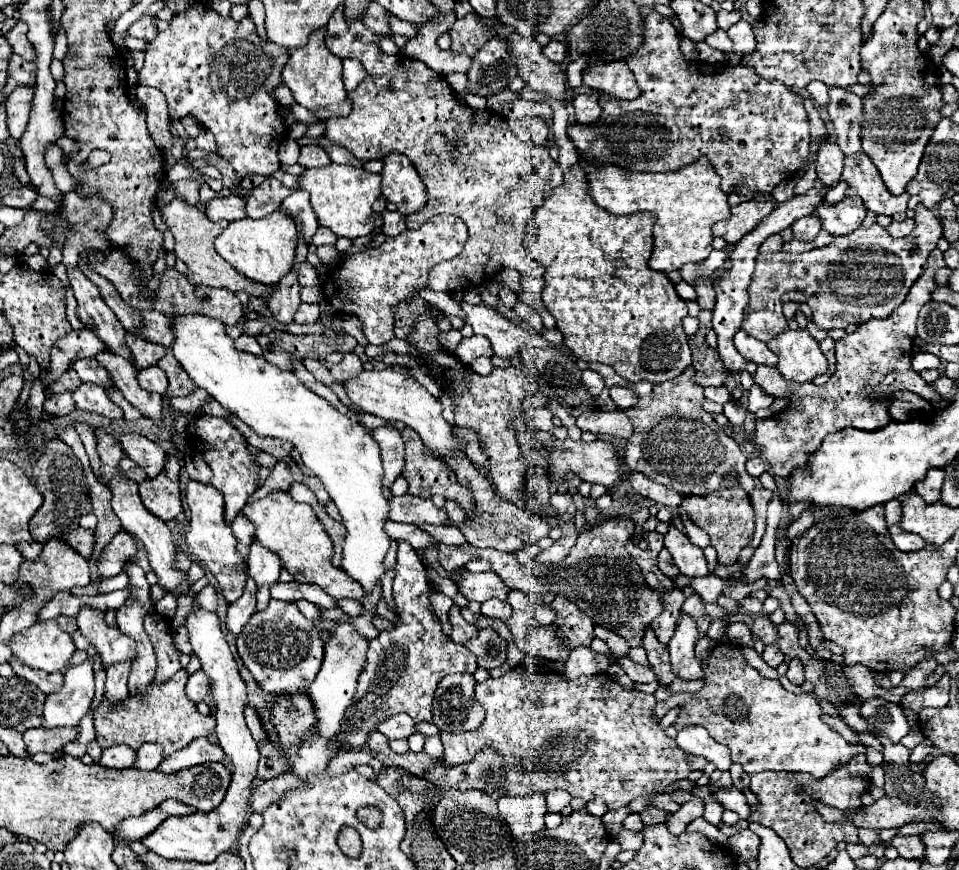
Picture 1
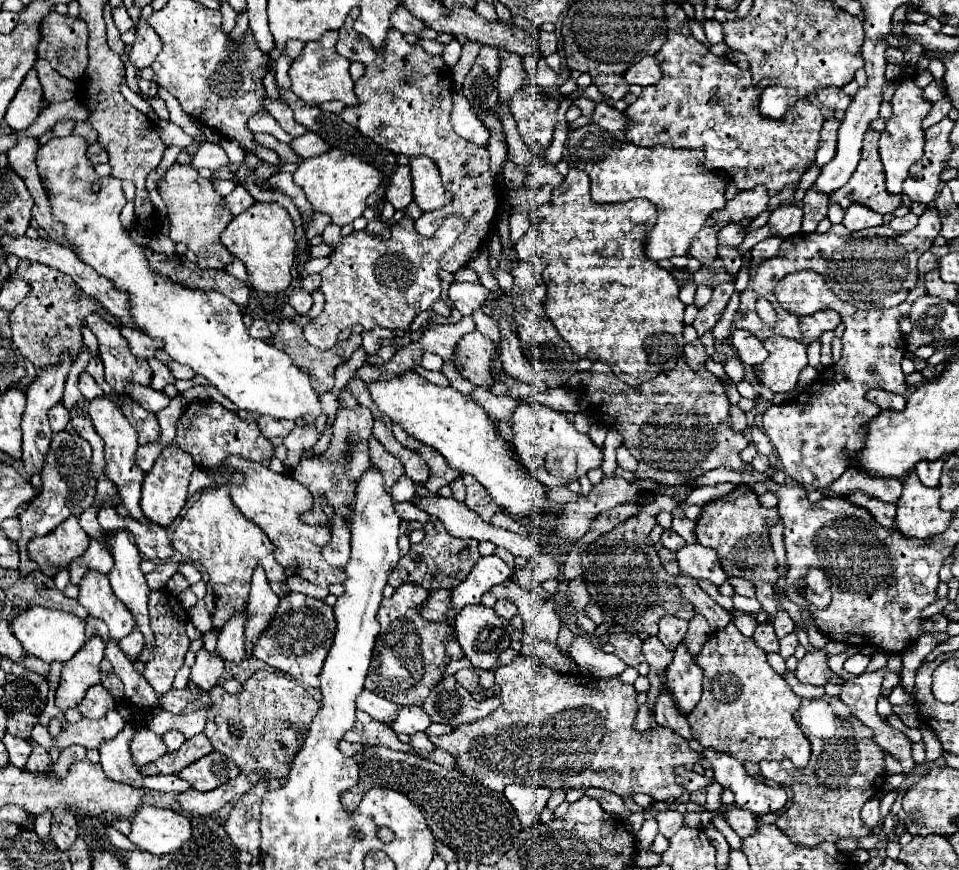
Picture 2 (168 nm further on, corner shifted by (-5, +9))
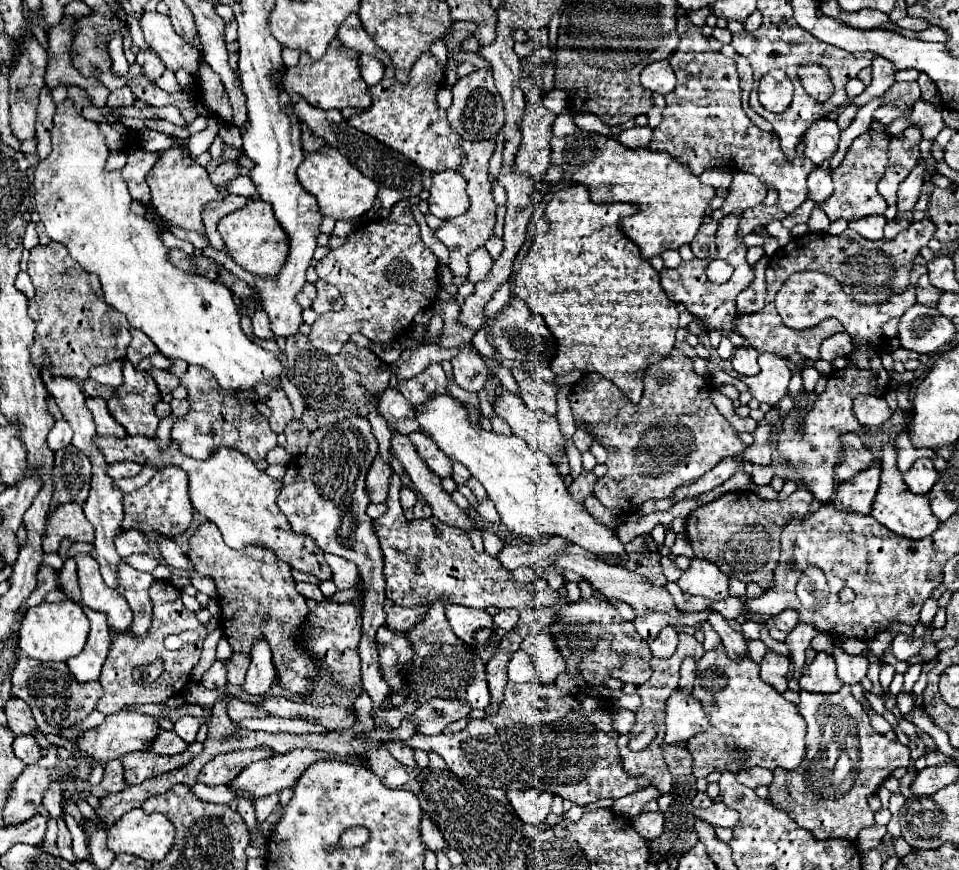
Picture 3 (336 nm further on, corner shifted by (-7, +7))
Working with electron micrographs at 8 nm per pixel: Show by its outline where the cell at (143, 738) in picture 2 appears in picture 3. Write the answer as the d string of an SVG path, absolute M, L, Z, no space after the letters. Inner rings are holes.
M162 731L152 741L152 747L150 747L150 751L158 755L176 755L176 753L182 753L184 749L186 749L186 743L174 731Z

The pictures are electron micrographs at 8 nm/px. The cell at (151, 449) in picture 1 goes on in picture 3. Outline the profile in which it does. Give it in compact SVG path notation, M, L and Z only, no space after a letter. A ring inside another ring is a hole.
M126 357L122 373L124 383L108 399L108 409L128 435L154 437L160 421L154 413L154 405L160 401L158 387L146 371L138 371Z

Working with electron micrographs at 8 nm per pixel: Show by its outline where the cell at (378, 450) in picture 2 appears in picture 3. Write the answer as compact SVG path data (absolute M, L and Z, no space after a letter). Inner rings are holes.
M376 457L368 475L366 475L366 489L370 493L372 503L384 503L388 499L388 481L392 477L392 467Z

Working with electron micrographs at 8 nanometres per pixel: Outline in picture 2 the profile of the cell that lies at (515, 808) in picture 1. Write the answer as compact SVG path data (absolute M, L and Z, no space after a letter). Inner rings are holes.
M508 785L504 789L506 799L516 809L518 819L522 825L532 827L538 823L538 817L542 809L546 807L546 801L550 799L552 791L546 791L546 787L524 787L524 785Z

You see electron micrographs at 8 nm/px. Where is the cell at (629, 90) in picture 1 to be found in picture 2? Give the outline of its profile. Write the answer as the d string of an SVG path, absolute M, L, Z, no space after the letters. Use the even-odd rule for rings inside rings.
M644 57L642 61L638 61L636 65L632 65L628 71L626 71L626 81L628 83L634 83L634 85L654 85L660 81L662 77L662 69L658 67L656 59L654 57Z

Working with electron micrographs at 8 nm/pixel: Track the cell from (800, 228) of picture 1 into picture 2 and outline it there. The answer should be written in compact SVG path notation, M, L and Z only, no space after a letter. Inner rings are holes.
M814 185L806 191L804 195L804 223L802 223L802 233L814 233L816 225L826 217L828 213L828 195L820 193Z

